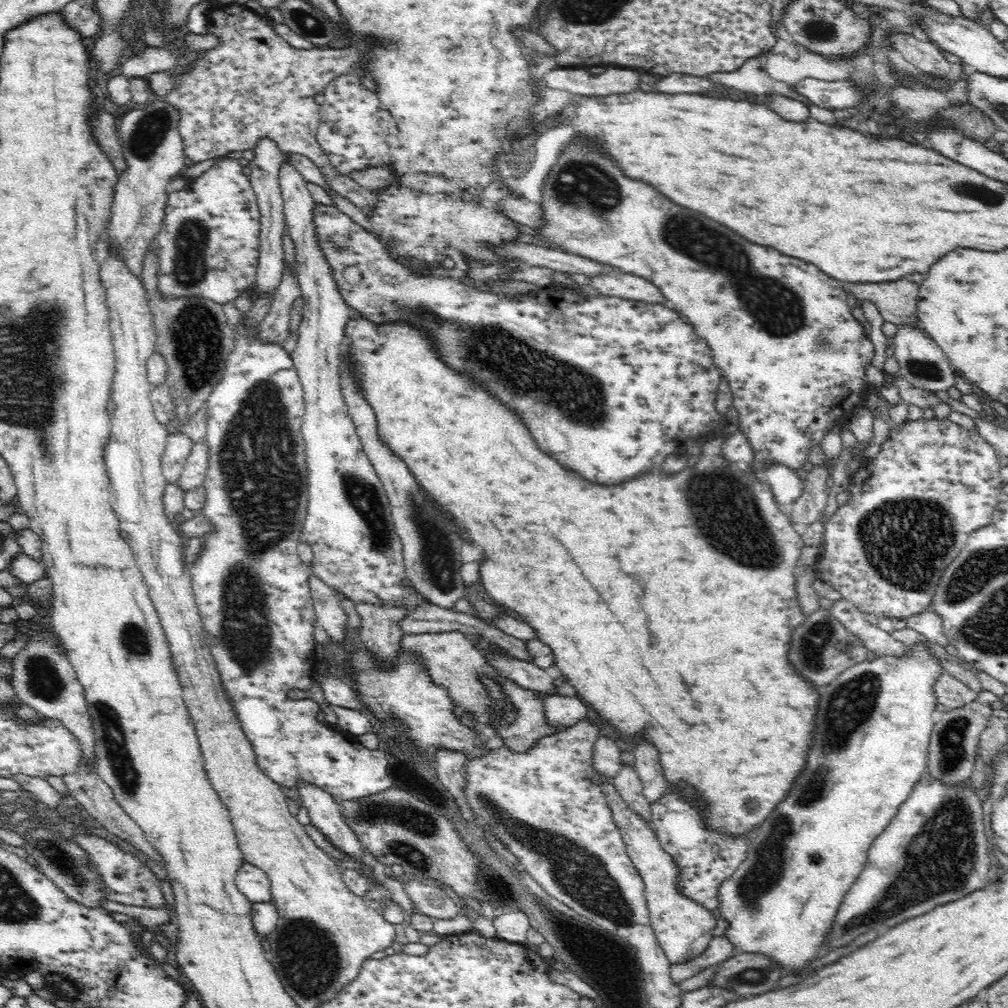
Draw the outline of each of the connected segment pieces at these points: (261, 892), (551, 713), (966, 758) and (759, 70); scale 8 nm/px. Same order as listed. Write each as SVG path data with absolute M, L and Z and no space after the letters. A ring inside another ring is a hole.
M244 863L236 872L234 881L236 881L236 887L248 897L251 903L270 902L270 881L267 880L266 873L262 869Z
M548 695L544 703L548 721L552 725L565 725L566 729L578 724L588 714L588 705L577 696Z
M983 690L975 702L964 704L962 708L952 708L937 716L937 722L934 722L930 732L928 760L926 760L926 772L930 774L930 778L952 784L964 783L970 779L977 759L977 739L984 732L992 716L994 710L992 705L998 700L1000 700L998 696Z
M761 55L749 58L734 72L712 74L710 80L722 82L723 86L730 86L730 88L742 90L744 93L756 96L766 97L776 93L788 98L798 98L798 94L792 91L792 86L770 77L768 71L764 69Z

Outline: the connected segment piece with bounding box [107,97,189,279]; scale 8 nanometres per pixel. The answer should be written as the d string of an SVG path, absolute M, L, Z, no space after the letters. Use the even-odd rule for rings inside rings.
M153 97L146 104L130 108L117 118L116 134L119 137L127 167L116 182L112 217L108 223L107 245L114 243L129 269L142 279L146 252L156 249L156 236L167 208L169 183L181 175L189 165L178 130L179 115L176 109L162 98Z

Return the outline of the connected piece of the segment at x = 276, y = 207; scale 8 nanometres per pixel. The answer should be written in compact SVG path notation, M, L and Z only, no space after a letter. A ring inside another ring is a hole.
M262 140L254 150L253 159L248 162L252 173L248 176L252 189L256 193L256 201L261 215L260 236L258 236L258 266L256 266L255 284L260 292L272 294L280 286L282 270L284 270L285 254L282 248L282 238L285 233L284 199L280 193L280 169L287 162L286 153L279 150L274 142Z

